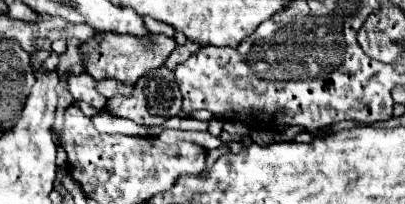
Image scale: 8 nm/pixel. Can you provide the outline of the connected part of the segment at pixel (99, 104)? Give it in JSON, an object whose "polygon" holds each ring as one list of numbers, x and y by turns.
{"polygon":[[87,72,77,74,77,76,69,76,69,92,73,94,75,100,85,100,95,110,103,110,107,104,107,98,97,92,95,78,91,78]]}

